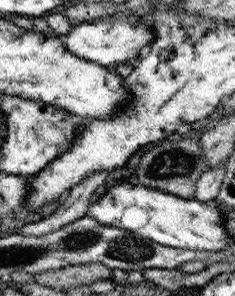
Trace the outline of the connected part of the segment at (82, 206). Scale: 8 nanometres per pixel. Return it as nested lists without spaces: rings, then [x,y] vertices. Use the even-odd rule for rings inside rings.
[[[110,171],[92,173],[88,179],[84,179],[71,190],[66,202],[51,216],[23,226],[18,234],[24,237],[42,236],[83,218],[95,198],[96,189],[102,187],[109,174]]]

